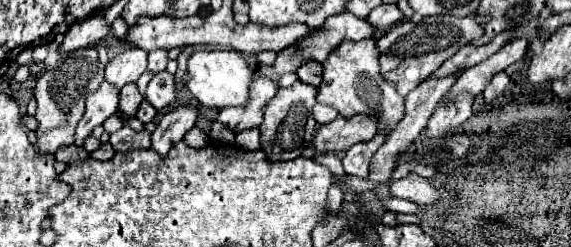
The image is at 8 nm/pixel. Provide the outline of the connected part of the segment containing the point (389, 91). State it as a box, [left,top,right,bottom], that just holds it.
[317,38,403,134]

